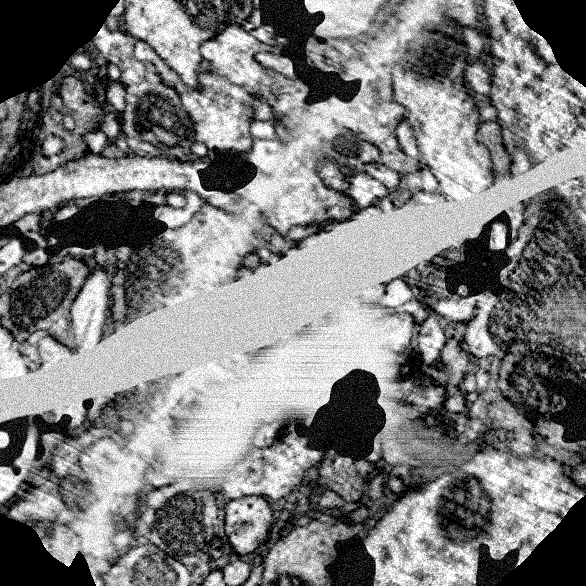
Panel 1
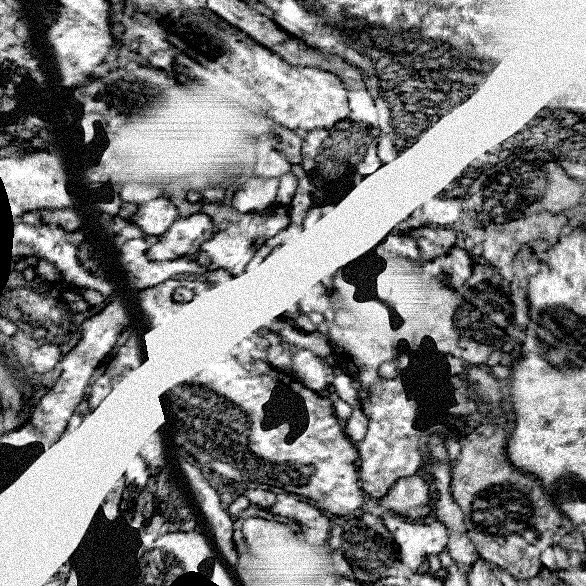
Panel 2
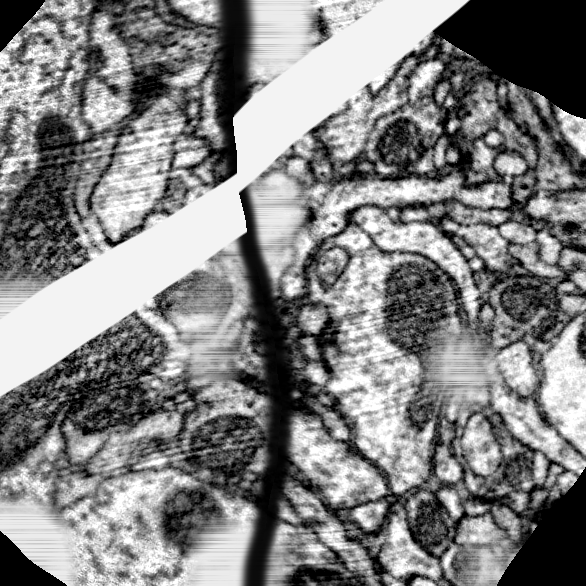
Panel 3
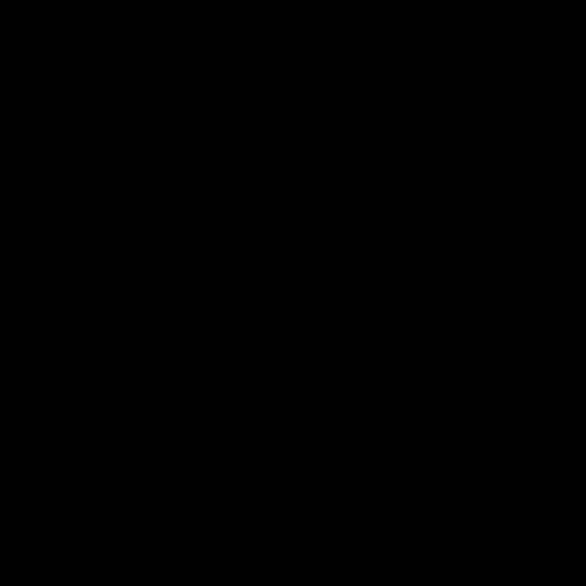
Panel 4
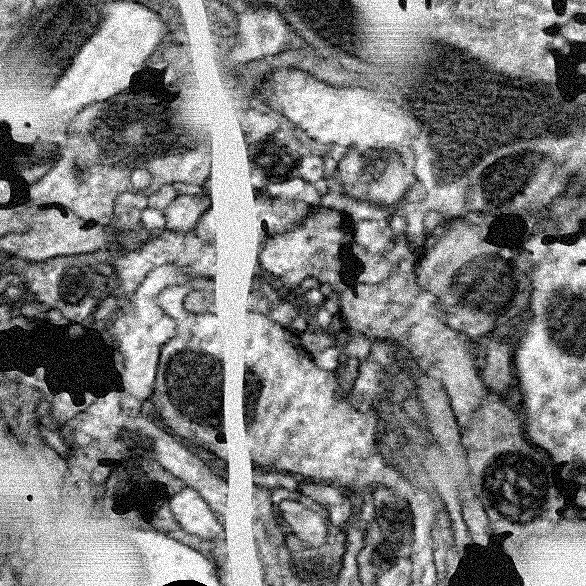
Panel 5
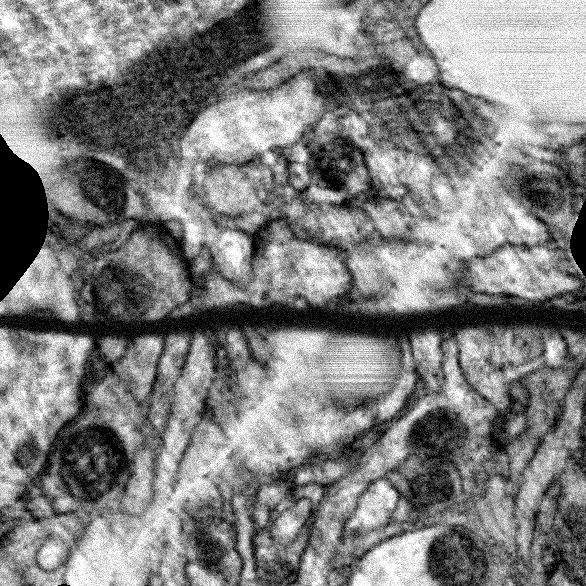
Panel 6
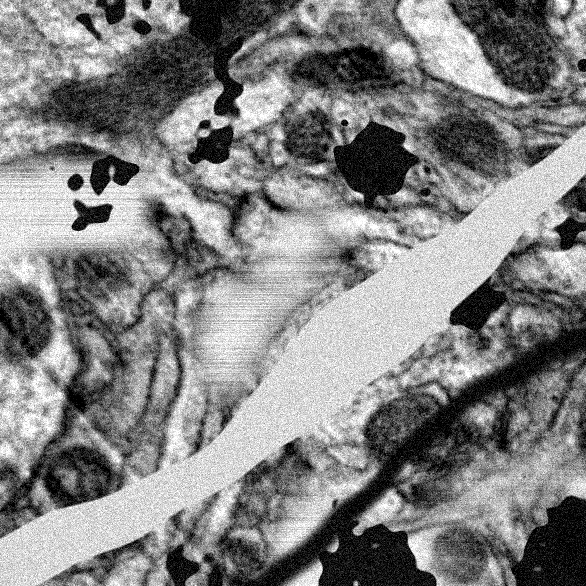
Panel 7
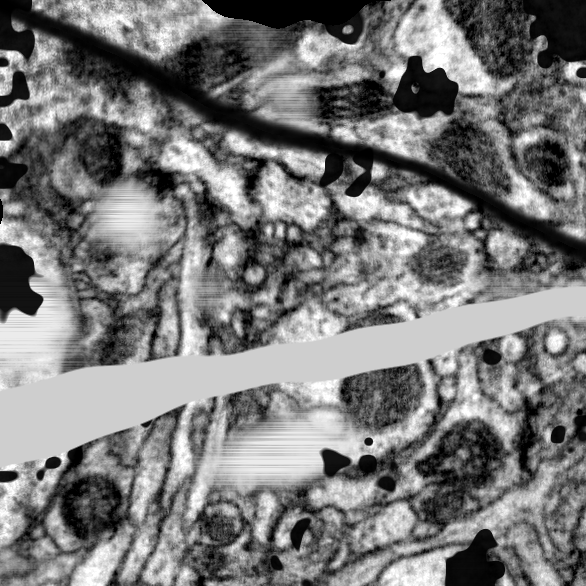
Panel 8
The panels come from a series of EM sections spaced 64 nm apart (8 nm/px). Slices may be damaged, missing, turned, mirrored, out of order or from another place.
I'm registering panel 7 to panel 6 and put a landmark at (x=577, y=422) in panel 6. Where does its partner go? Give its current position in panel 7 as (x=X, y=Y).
(x=574, y=420)

